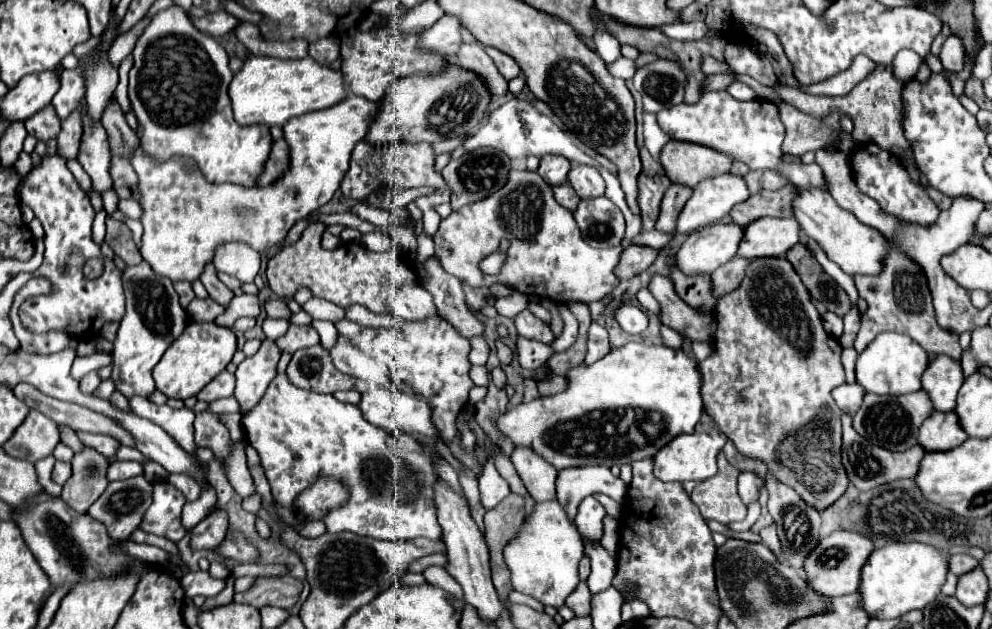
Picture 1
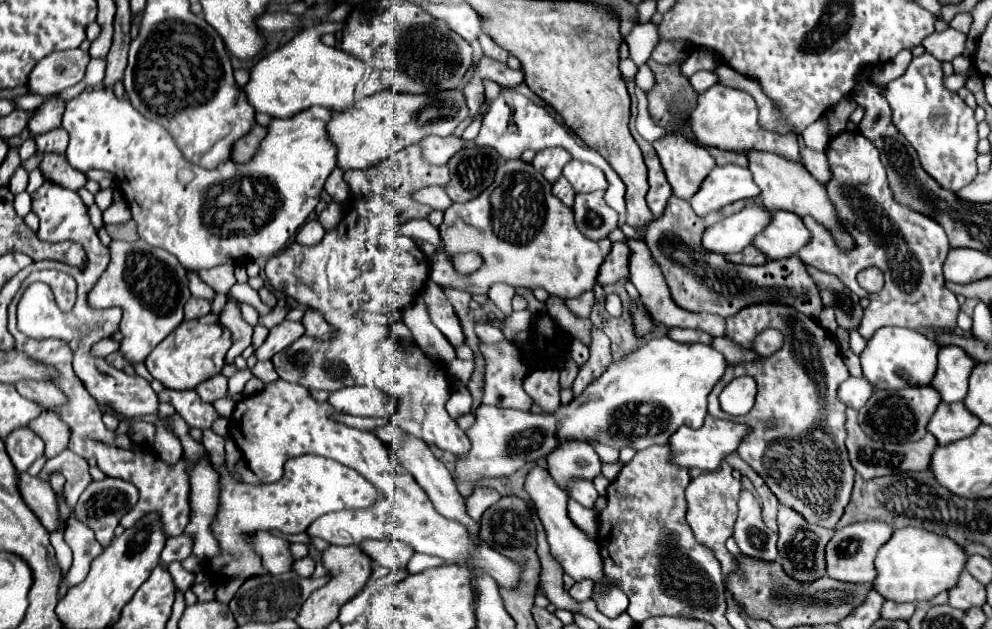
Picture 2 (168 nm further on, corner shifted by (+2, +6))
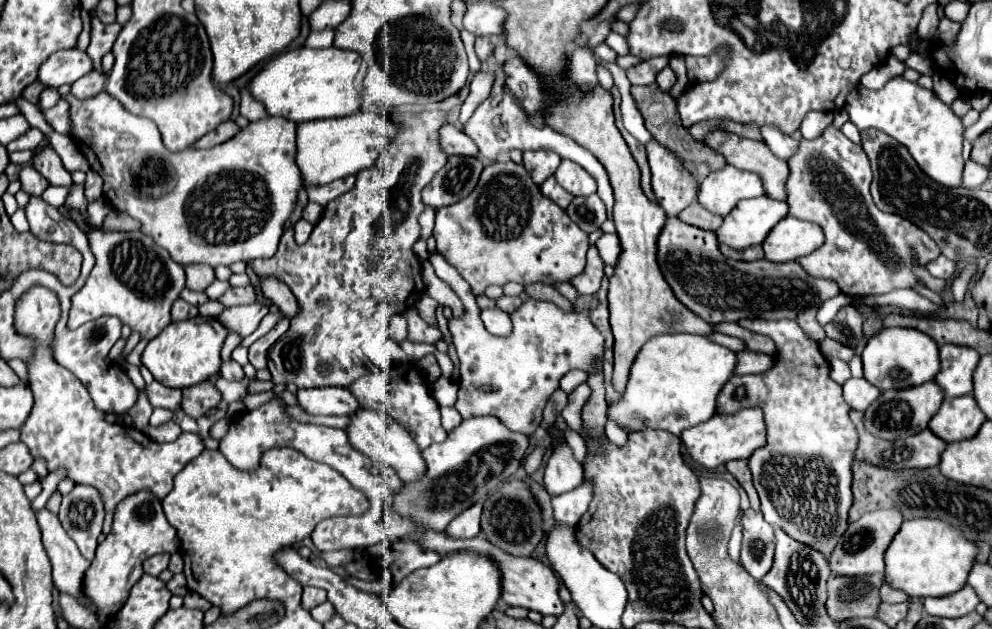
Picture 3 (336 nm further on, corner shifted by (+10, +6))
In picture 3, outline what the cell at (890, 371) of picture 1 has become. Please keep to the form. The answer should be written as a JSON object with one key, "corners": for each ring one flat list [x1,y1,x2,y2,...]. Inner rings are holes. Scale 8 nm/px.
{"corners":[[884,327,866,343,862,351,864,377,880,391,888,389,906,389,916,387,926,381,932,381,940,373,940,355,938,345,926,333,910,327]]}

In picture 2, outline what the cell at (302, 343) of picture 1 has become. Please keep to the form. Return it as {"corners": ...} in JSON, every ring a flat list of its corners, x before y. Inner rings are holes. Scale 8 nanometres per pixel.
{"corners":[[282,321,280,325,270,329,268,339,264,341,264,345,256,351,258,359,272,359,276,353,280,353,282,349,286,349,288,345,292,345,294,341,298,341,302,335,306,333,302,323,296,321]]}

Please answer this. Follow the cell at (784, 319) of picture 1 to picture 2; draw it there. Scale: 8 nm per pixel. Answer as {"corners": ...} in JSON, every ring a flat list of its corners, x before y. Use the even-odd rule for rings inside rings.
{"corners":[[754,303,726,317,726,337,744,349,752,349,756,335,768,327,784,333,782,349,770,357,728,363,724,377,708,395,708,415,748,425,750,433,740,441,738,455,766,481,778,501,792,505,806,521,834,529,840,513,850,501,854,483,854,469,844,445,846,405,836,397,838,385,846,381,850,373,832,335,814,319,796,313,796,309,784,303],[740,375,756,379,758,395,748,415,734,417,720,409,718,395]]}

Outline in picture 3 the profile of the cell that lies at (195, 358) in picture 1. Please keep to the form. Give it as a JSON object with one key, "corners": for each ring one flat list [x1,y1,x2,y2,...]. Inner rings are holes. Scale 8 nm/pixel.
{"corners":[[186,319,180,323,170,323,158,337,154,337,146,351,142,353,142,363,150,369,156,381,168,387,192,387,220,373,222,365,222,345,226,341,226,327,218,319]]}

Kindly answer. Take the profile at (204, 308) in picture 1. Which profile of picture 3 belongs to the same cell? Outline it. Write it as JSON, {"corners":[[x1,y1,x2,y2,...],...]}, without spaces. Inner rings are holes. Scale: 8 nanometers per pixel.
{"corners":[[176,299,172,305,172,321,184,321,198,315,198,307,186,303,184,299]]}

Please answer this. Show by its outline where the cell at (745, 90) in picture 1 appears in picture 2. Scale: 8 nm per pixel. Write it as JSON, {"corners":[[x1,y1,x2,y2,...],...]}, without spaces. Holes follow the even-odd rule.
{"corners":[[698,71,690,77,690,83,696,89,696,93,704,93,704,89,708,89,712,85,718,85,718,75,710,73,710,71]]}

